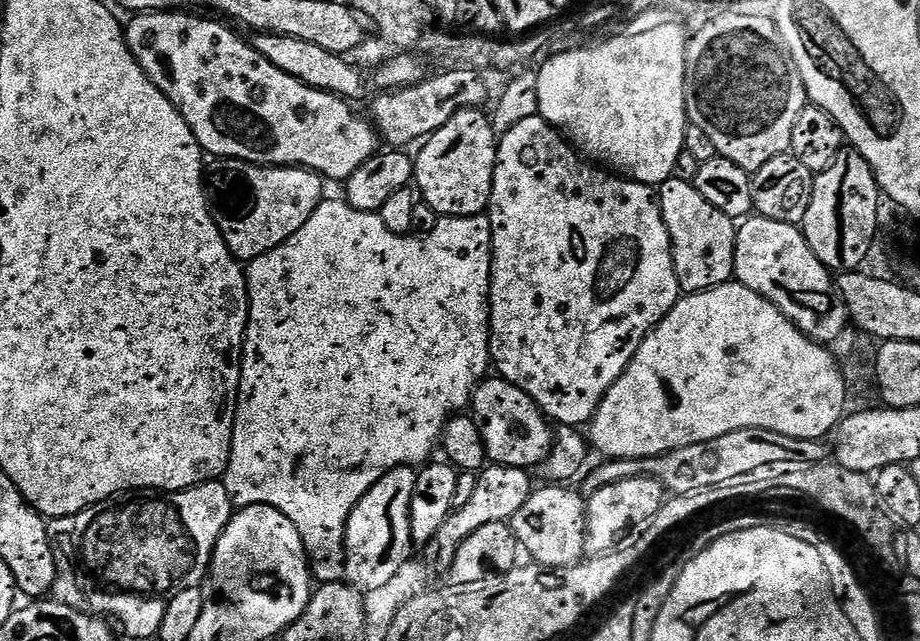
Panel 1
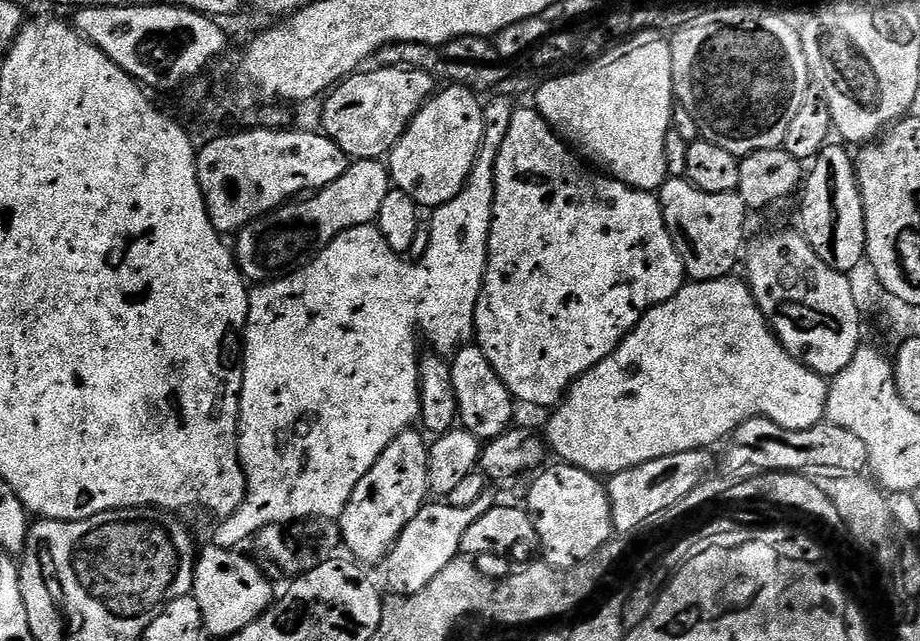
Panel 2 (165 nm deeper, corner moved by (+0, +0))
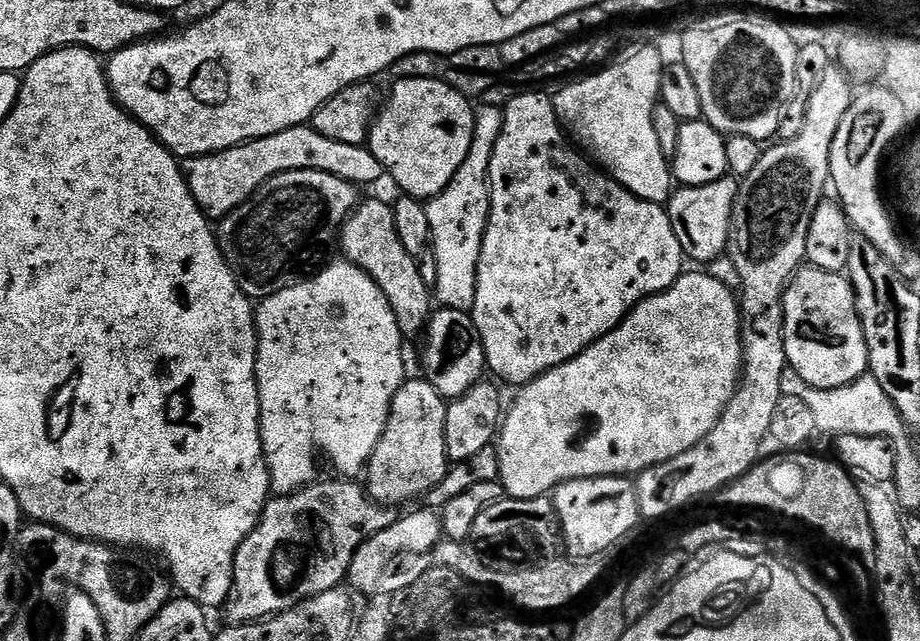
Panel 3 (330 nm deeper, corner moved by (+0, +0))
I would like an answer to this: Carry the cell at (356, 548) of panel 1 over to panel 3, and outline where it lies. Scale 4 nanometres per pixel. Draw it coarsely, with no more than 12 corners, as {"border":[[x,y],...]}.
{"border":[[405,379],[366,465],[376,504],[427,497],[446,478],[448,404]]}

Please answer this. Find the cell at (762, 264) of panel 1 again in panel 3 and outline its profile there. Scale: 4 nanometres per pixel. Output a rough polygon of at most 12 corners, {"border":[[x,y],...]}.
{"border":[[804,266],[784,292],[788,366],[814,388],[869,371],[847,275]]}

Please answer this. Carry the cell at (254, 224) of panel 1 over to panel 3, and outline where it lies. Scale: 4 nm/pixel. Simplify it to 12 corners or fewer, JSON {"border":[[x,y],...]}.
{"border":[[310,126],[189,159],[190,194],[223,218],[303,168],[357,186],[385,175],[364,144]]}

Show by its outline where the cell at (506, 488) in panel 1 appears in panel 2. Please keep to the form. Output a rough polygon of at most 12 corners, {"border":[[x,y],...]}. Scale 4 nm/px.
{"border":[[425,503],[388,553],[389,589],[426,590],[494,507]]}

